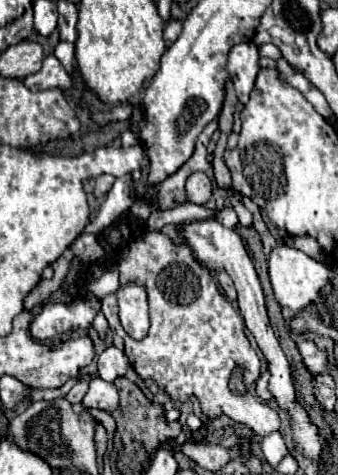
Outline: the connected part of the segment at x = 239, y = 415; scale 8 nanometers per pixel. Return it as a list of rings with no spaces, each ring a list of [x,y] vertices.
[[[144,232],[120,250],[118,270],[122,286],[130,280],[146,284],[146,296],[150,302],[150,330],[142,340],[134,340],[120,326],[116,294],[102,298],[102,312],[110,328],[124,338],[124,354],[136,374],[142,380],[152,378],[174,400],[186,402],[196,396],[202,412],[210,418],[226,414],[234,422],[248,424],[250,430],[260,436],[276,432],[280,428],[276,410],[258,402],[250,394],[234,396],[228,388],[234,368],[240,368],[242,382],[252,386],[260,376],[262,362],[244,334],[242,314],[228,304],[216,278],[192,258],[190,248],[186,244],[174,244],[162,232]]]

